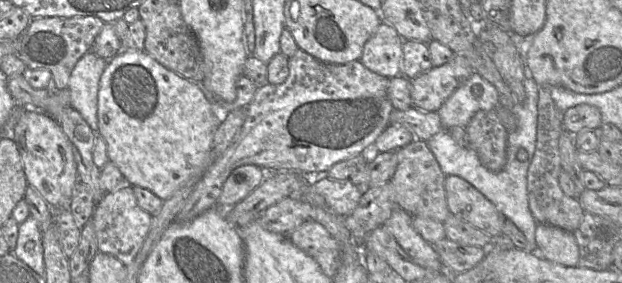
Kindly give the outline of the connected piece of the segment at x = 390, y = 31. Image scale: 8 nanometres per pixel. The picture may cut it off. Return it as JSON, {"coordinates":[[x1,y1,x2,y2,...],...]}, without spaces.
{"coordinates":[[382,21,366,42,360,60,366,68,379,75,397,77,402,70,403,43,397,30]]}

